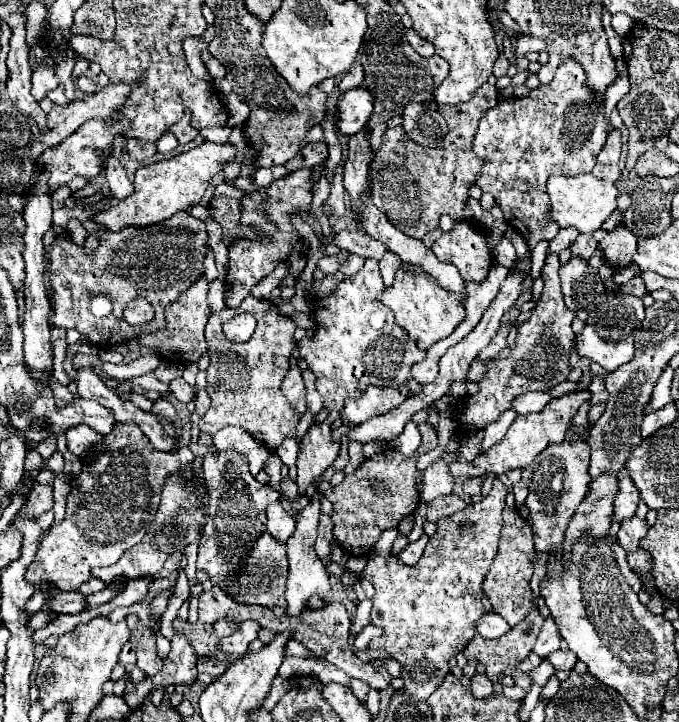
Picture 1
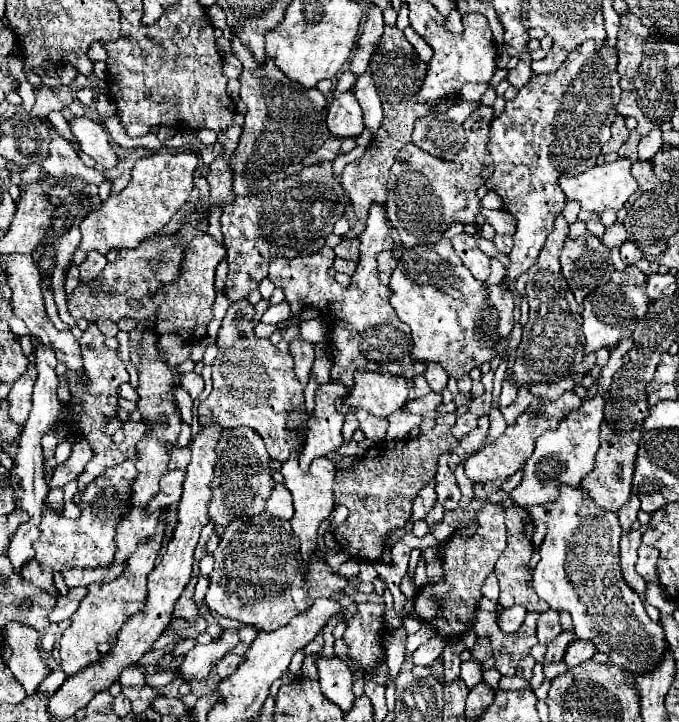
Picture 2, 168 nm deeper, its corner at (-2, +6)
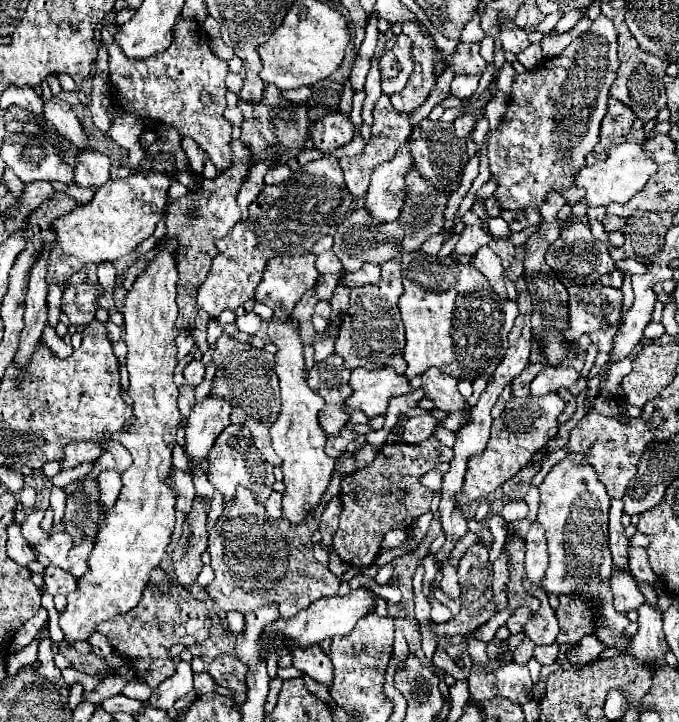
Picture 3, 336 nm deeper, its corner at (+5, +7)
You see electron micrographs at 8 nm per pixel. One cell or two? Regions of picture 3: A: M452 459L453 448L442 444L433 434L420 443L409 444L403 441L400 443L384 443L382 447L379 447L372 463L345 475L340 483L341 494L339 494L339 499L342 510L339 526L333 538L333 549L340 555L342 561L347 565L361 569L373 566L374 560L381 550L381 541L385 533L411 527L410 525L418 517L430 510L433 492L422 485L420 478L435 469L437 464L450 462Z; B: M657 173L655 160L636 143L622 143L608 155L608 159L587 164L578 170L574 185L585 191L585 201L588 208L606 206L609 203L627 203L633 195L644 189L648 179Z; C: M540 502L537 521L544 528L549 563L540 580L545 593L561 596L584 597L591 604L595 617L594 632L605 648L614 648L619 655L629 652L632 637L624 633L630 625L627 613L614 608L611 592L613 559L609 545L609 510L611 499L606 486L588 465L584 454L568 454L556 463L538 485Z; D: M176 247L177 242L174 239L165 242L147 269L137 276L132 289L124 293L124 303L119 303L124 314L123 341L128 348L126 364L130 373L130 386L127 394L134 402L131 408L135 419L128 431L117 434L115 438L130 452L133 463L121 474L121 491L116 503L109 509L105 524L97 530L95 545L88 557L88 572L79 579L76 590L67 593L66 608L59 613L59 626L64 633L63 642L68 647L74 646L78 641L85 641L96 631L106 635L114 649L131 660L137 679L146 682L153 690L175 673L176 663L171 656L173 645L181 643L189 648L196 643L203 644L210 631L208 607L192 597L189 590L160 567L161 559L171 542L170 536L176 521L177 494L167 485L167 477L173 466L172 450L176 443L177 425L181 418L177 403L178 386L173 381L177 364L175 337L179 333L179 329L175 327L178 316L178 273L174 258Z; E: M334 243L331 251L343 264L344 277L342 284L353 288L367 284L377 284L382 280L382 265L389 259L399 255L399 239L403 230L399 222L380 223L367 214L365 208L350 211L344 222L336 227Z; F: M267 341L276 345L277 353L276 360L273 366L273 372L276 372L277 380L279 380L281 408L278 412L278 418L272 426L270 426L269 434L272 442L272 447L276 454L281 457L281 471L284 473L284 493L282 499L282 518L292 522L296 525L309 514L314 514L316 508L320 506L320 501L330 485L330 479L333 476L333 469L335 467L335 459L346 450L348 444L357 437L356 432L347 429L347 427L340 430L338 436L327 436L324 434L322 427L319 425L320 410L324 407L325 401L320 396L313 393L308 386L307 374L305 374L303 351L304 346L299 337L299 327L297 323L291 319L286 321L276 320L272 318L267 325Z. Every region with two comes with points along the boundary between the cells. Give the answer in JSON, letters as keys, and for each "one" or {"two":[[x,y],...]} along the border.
{"A":"one","B":"one","C":"one","D":{"two":[[159,566],[151,572],[137,604],[126,612],[101,621],[96,626],[97,630]]},"E":{"two":[[381,266],[375,262],[364,262],[355,270],[345,272]]},"F":{"two":[[327,436],[324,450],[334,459]]}}

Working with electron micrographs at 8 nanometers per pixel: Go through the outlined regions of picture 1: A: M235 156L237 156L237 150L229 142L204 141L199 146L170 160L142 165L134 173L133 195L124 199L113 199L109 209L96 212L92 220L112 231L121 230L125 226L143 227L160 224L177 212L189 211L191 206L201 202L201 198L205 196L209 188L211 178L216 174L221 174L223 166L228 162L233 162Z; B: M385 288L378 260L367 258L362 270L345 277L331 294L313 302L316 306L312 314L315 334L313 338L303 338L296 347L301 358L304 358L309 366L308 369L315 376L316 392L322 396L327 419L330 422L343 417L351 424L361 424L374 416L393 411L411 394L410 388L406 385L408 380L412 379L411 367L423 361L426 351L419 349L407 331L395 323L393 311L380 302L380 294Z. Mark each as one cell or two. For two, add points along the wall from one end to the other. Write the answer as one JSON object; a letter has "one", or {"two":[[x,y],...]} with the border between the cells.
{"A":"one","B":{"two":[[405,385],[380,386],[371,384],[360,395],[350,397],[343,404],[341,416]]}}

